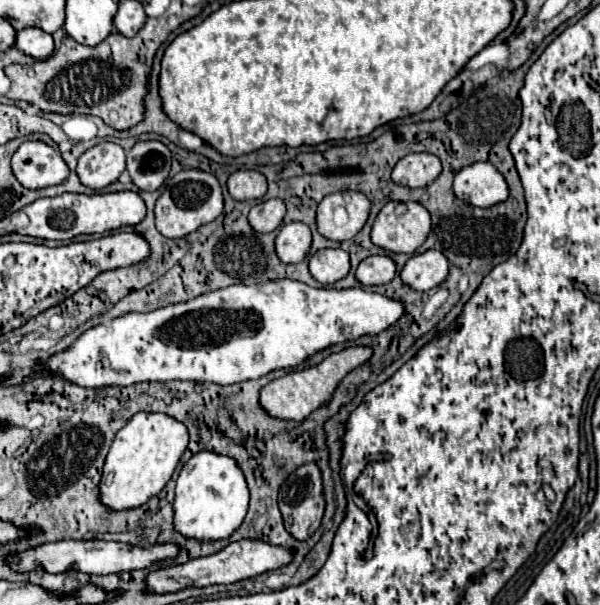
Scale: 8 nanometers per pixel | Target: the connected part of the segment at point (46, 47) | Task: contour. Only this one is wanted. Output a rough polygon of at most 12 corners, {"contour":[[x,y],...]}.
{"contour":[[38,27],[16,33],[16,47],[36,61],[54,53],[54,39]]}

